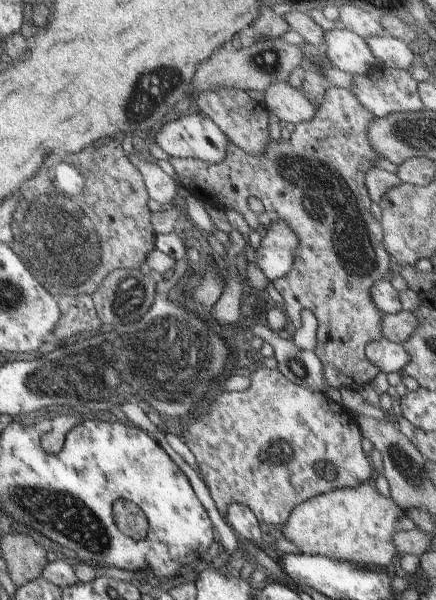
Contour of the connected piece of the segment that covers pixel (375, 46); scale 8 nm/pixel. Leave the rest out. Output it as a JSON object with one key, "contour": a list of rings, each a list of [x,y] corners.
{"contour":[[[390,33],[366,37],[365,40],[380,67],[408,70],[414,61],[416,52]]]}

